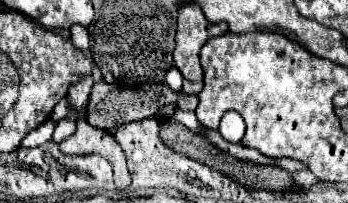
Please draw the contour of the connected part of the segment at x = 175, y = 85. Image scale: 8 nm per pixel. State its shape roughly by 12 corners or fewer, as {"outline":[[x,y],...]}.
{"outline":[[173,66],[165,82],[173,90],[181,90],[183,76],[181,72]]}

